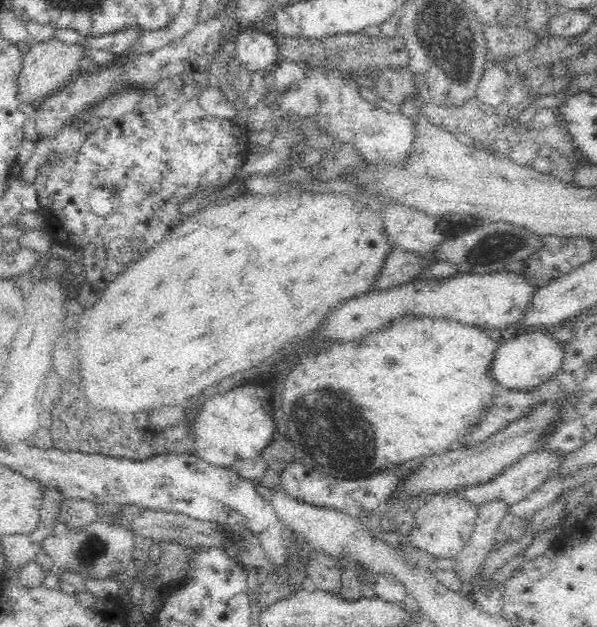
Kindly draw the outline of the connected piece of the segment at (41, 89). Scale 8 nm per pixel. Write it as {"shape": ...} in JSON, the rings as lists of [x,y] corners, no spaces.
{"shape":[[[53,38],[43,42],[30,42],[28,51],[23,55],[23,70],[17,78],[18,99],[23,104],[41,100],[63,88],[83,69],[91,66],[98,56],[88,46],[65,44]]]}

